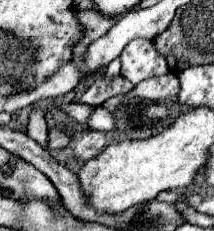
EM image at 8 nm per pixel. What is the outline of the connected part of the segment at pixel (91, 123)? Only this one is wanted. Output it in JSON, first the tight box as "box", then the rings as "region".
{"box":[88,108,116,130],"region":[[[94,108],[90,114],[90,120],[88,120],[88,128],[92,128],[92,130],[110,130],[110,128],[114,128],[114,124],[116,124],[116,120],[106,108]]]}

